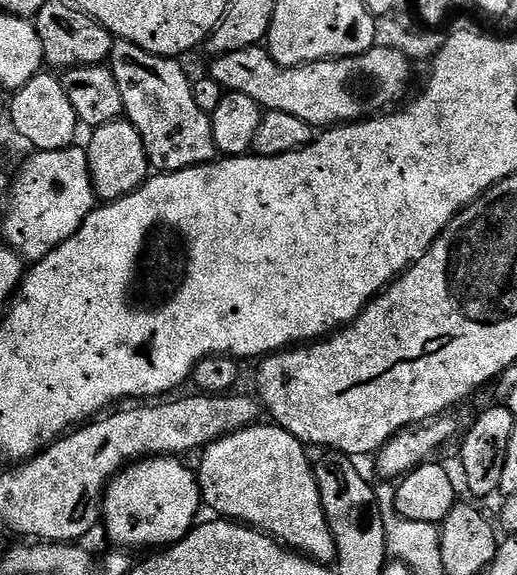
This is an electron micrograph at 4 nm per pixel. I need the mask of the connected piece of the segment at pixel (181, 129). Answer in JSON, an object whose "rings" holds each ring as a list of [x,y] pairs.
{"rings":[[[114,39],[107,61],[123,98],[124,115],[143,138],[150,169],[154,173],[178,172],[214,163],[218,155],[210,113],[199,110],[193,80],[176,59],[156,56],[126,40]]]}

